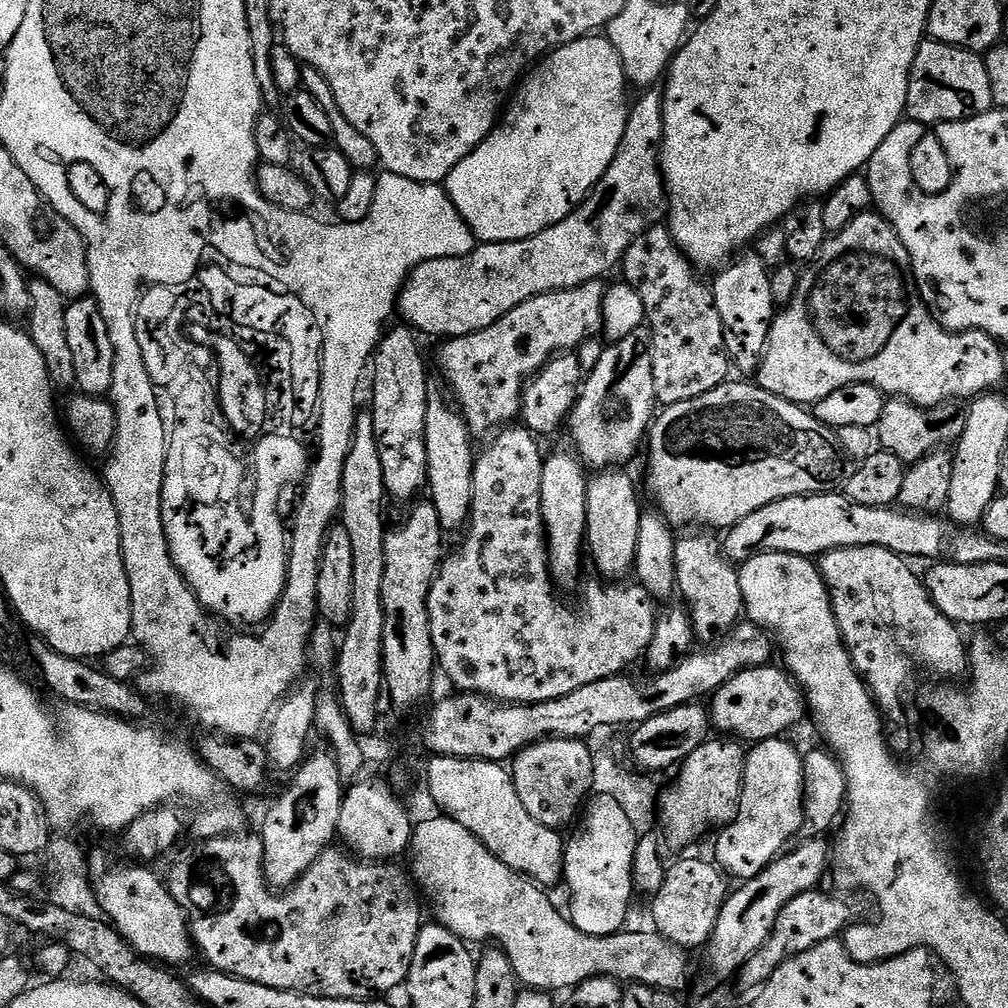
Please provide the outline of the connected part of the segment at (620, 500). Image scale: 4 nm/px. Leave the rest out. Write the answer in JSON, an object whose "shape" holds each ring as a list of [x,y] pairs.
{"shape":[[[600,470],[589,479],[586,498],[588,534],[586,548],[592,552],[592,564],[608,582],[620,582],[633,571],[638,546],[638,526],[642,515],[636,484],[624,470]]]}

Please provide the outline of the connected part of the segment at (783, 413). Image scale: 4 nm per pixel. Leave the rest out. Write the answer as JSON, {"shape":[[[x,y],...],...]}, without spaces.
{"shape":[[[759,383],[719,384],[702,398],[669,404],[653,419],[646,437],[648,492],[655,507],[673,529],[701,524],[701,529],[727,530],[742,518],[791,496],[814,496],[836,492],[845,483],[846,457],[839,435],[816,420],[807,407],[791,404],[770,394]]]}

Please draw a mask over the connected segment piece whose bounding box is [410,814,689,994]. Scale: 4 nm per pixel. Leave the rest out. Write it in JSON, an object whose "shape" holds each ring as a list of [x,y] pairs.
{"shape":[[[436,814],[433,820],[424,820],[421,824],[419,821],[413,827],[411,856],[410,875],[418,885],[423,899],[432,903],[432,908],[436,911],[435,919],[465,942],[495,942],[510,958],[517,981],[525,989],[557,994],[563,988],[571,990],[597,976],[607,976],[617,982],[645,984],[676,994],[688,980],[689,953],[685,949],[670,943],[655,930],[623,930],[604,937],[584,934],[575,928],[563,911],[560,913],[548,901],[548,896],[544,893],[547,891],[541,885],[503,864],[477,836],[472,836],[470,830],[466,830],[466,826],[454,822],[448,816]]]}

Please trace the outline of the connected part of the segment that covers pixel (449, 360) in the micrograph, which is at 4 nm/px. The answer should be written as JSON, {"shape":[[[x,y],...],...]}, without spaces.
{"shape":[[[603,279],[591,280],[577,288],[567,288],[561,292],[547,292],[538,298],[530,298],[514,306],[510,314],[498,318],[494,326],[469,336],[448,338],[441,343],[444,344],[440,348],[440,372],[445,380],[443,383],[450,389],[460,413],[464,415],[469,432],[492,434],[511,425],[520,415],[520,399],[524,393],[526,381],[535,376],[544,367],[544,363],[551,360],[553,356],[571,353],[579,344],[586,343],[595,332],[599,333],[603,329],[606,291],[604,283]]]}

